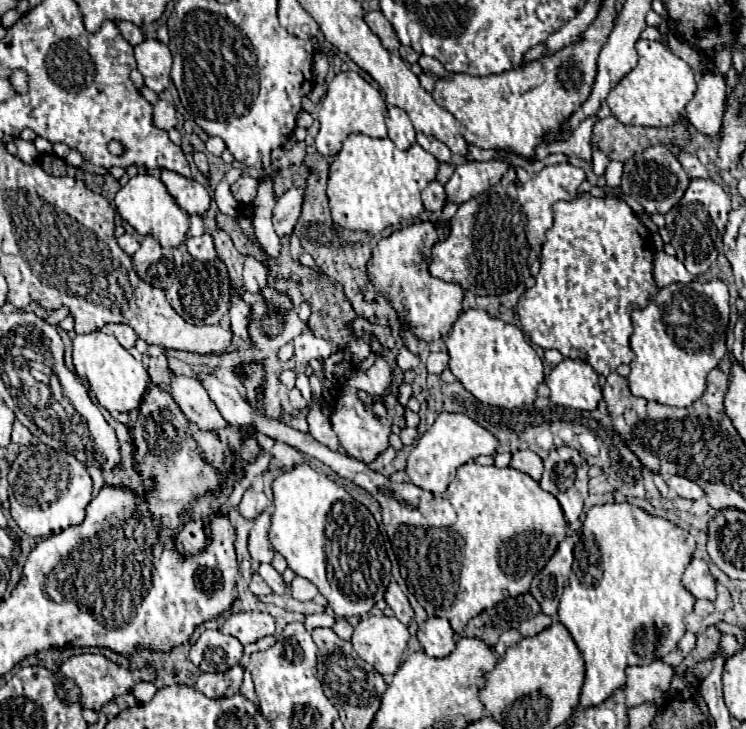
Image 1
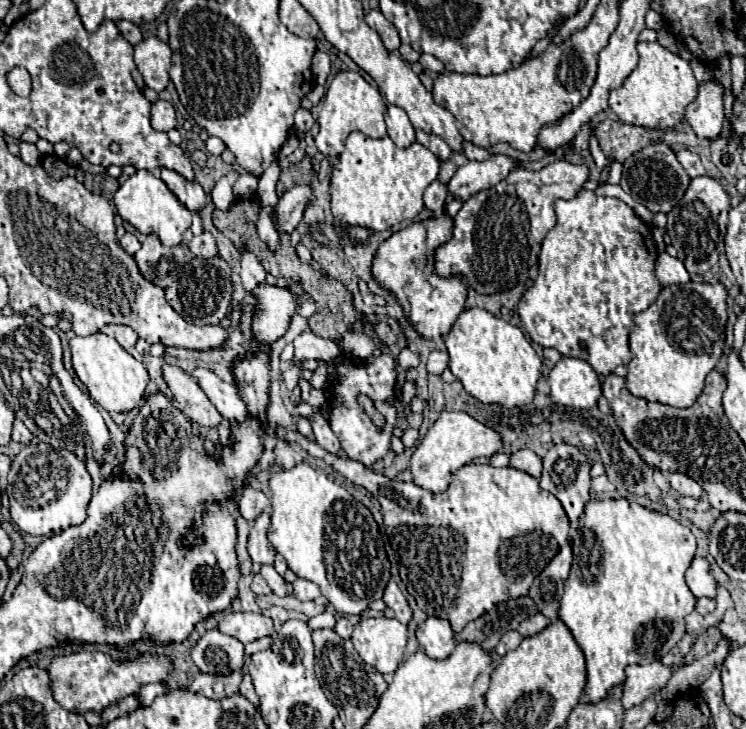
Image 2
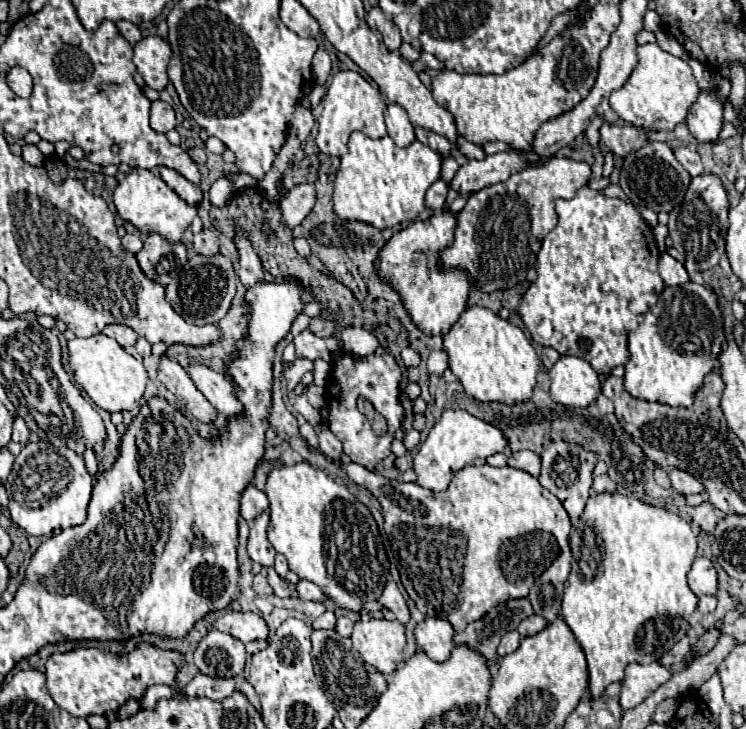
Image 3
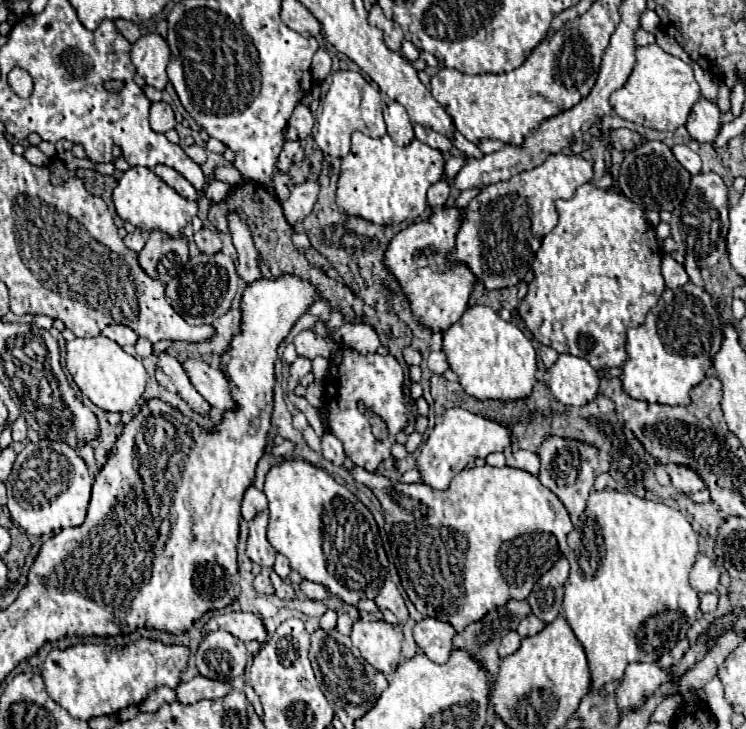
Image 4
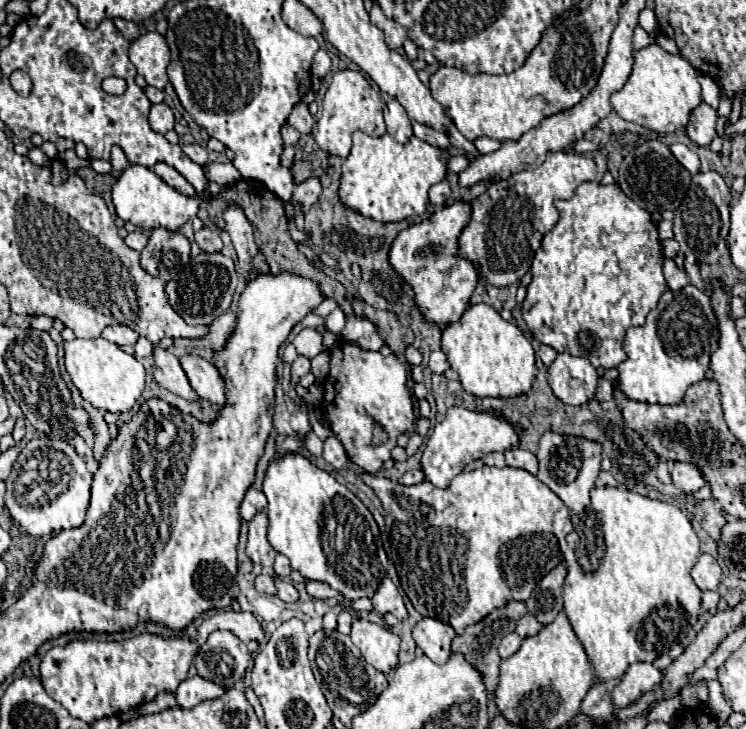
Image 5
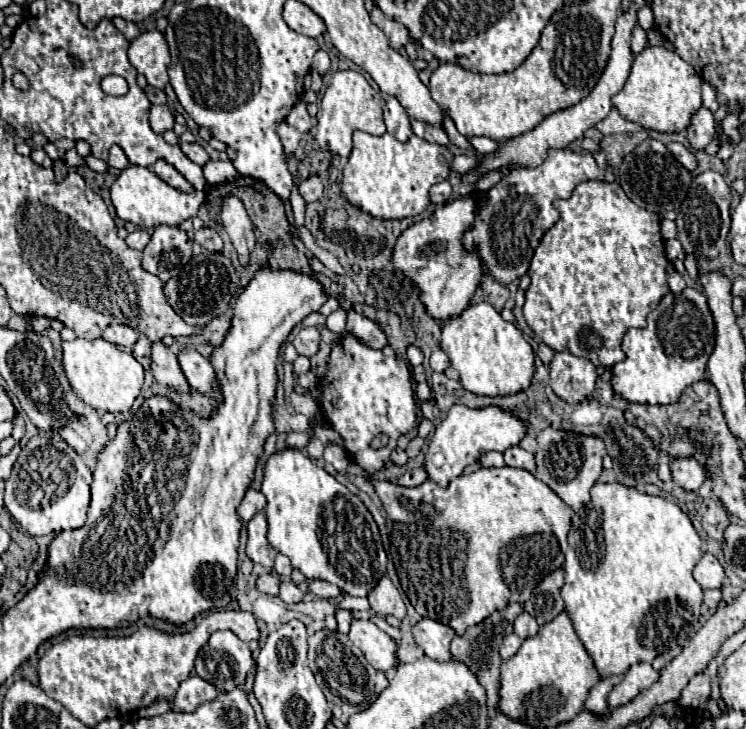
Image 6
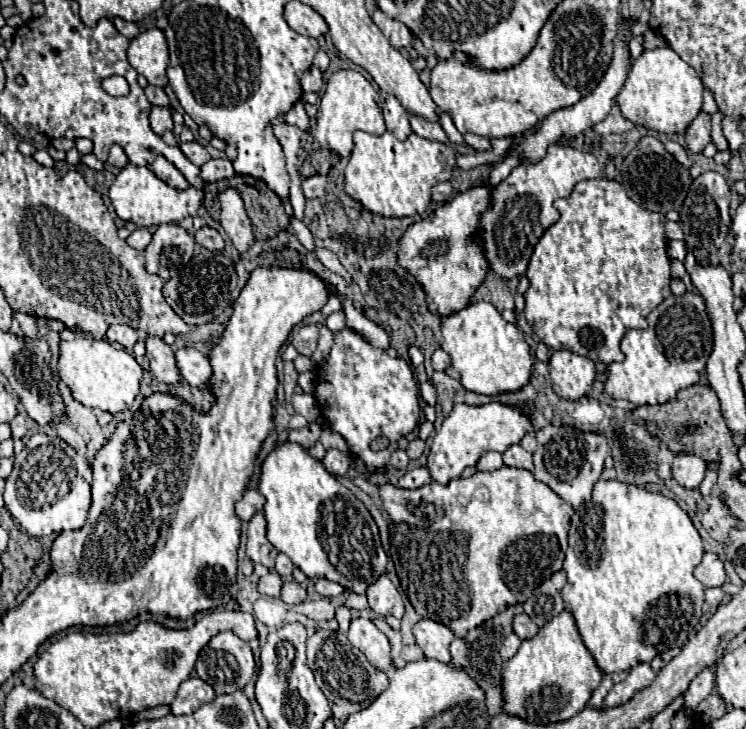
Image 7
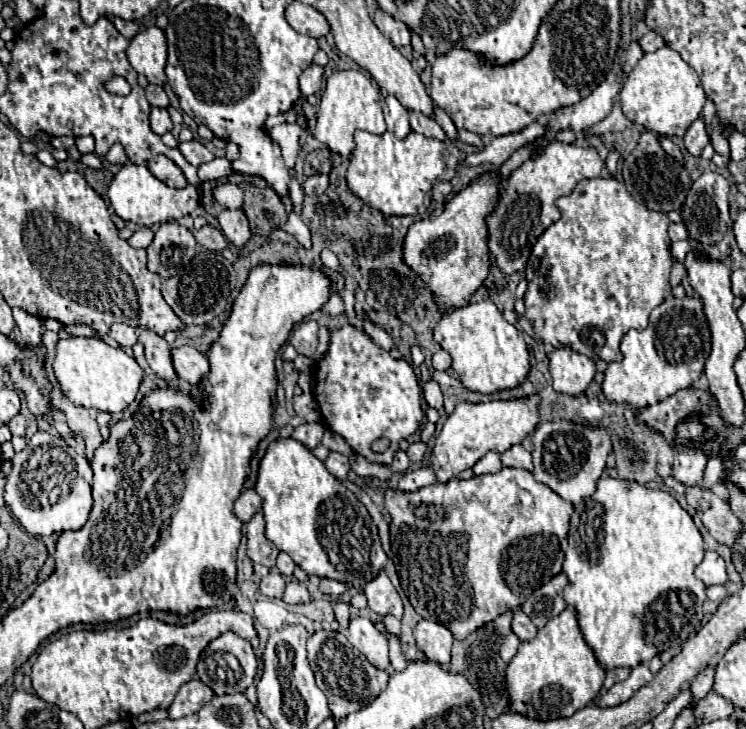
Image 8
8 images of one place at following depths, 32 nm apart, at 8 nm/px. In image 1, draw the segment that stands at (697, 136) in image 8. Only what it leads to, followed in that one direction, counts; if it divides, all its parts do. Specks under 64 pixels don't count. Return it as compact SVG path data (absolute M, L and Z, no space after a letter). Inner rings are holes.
M704 74L698 80L698 90L686 106L686 120L704 136L720 132L720 116L724 116L726 82L722 76Z

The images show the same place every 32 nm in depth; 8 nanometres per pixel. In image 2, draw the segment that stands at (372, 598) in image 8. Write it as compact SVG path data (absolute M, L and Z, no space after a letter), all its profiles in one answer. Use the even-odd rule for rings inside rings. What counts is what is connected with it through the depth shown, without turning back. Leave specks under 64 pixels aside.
M394 580L388 582L388 588L384 590L382 600L384 600L384 604L386 604L390 610L394 610L396 620L400 620L402 624L408 624L408 622L410 622L410 618L412 618L412 610L410 610L410 606L408 606L404 594L400 592L400 588L396 586Z

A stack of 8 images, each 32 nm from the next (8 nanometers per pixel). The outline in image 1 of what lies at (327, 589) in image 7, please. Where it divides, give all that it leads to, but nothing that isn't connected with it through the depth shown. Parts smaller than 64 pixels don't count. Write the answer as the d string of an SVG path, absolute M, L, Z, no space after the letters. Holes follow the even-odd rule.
M294 578L294 582L290 584L290 592L292 592L292 596L296 598L296 600L314 600L320 592L318 592L318 588L312 584L312 582L308 582L308 580L304 580L304 578Z

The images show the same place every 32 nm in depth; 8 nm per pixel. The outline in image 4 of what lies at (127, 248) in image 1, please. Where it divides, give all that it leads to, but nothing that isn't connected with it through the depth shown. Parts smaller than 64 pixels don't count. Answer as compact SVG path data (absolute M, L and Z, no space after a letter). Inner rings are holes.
M132 232L132 234L128 234L128 236L124 238L124 244L126 244L130 250L140 252L140 250L144 248L144 244L146 244L146 238L144 238L142 232Z

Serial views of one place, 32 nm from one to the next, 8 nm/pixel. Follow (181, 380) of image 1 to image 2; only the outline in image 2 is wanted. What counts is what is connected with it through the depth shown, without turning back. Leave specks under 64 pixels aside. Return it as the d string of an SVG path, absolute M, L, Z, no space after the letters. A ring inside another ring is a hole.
M164 362L162 378L166 380L178 408L194 422L202 426L216 426L220 422L218 410L206 398L206 394L198 388L194 378L186 374L182 368Z

